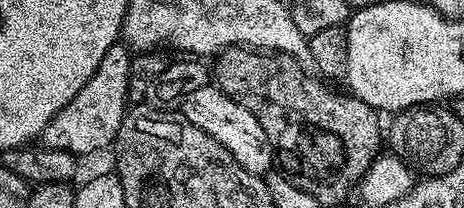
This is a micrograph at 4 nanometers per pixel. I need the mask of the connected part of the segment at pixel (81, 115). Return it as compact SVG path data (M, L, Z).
M121 42L112 44L107 50L103 62L99 62L95 74L87 82L87 86L83 86L83 90L79 90L79 94L75 94L75 98L71 98L71 102L67 106L63 106L63 110L59 110L59 114L55 114L55 118L51 118L51 122L41 131L39 137L40 143L47 148L71 152L77 158L83 158L88 152L97 152L100 148L107 147L108 144L110 147L116 141L119 126L125 121L127 115L127 107L125 108L125 104L128 105L130 103L130 75L130 49Z

